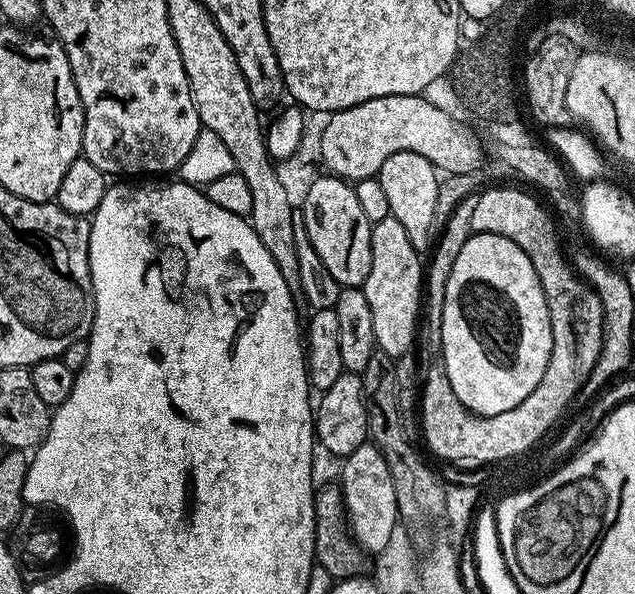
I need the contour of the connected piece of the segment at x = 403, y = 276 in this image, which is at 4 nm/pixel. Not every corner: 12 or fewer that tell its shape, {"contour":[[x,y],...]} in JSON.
{"contour":[[392,217],[373,224],[361,289],[377,350],[415,346],[424,263]]}

